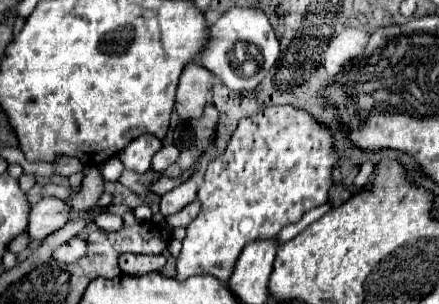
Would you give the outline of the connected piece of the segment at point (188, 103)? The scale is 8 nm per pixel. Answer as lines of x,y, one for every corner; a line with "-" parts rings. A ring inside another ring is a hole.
196,62
188,64
180,76
180,84
176,90
176,112
184,120
200,118
210,94
210,78
212,74
198,66

